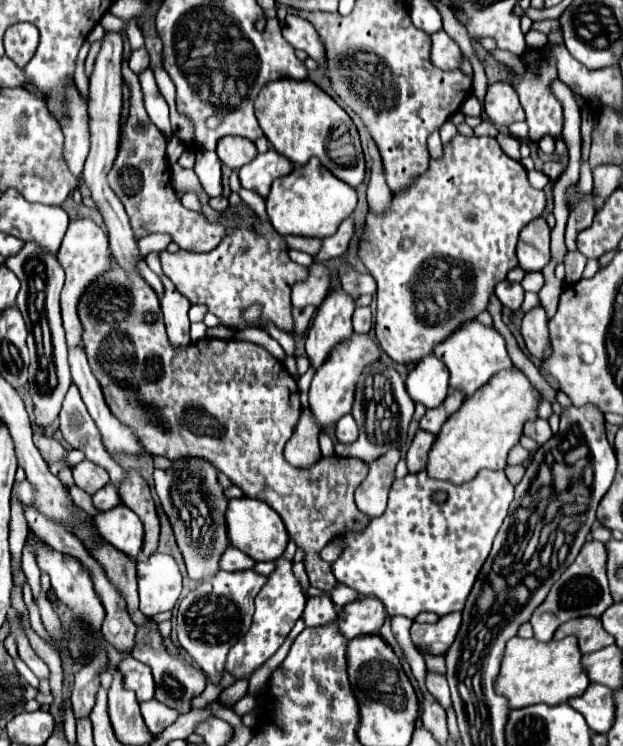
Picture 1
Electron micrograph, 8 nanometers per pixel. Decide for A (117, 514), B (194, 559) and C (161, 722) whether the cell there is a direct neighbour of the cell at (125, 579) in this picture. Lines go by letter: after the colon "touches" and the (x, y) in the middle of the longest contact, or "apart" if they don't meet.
A: touches (116, 547)
B: apart
C: apart

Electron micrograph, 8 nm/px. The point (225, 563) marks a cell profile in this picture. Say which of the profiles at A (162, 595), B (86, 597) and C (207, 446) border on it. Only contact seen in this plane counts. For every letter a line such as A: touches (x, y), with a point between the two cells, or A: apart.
A: apart
B: apart
C: apart

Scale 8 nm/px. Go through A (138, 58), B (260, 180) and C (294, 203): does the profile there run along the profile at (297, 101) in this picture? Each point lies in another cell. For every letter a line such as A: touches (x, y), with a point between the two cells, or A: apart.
A: apart
B: touches (282, 154)
C: touches (328, 169)

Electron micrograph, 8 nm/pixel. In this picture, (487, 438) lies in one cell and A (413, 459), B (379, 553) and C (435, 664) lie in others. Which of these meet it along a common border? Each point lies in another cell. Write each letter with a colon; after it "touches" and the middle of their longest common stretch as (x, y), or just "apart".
A: touches (428, 451)
B: touches (461, 483)
C: apart

